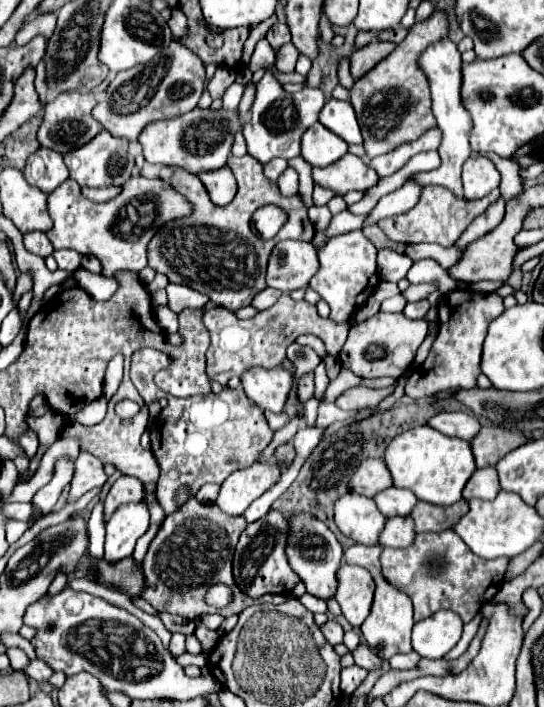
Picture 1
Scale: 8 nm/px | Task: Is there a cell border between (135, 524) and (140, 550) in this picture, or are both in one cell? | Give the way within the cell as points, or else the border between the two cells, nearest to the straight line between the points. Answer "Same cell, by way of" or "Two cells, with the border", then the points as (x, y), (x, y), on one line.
Two cells, with the border (132, 556), (137, 540), (146, 531), (148, 531), (150, 524)

